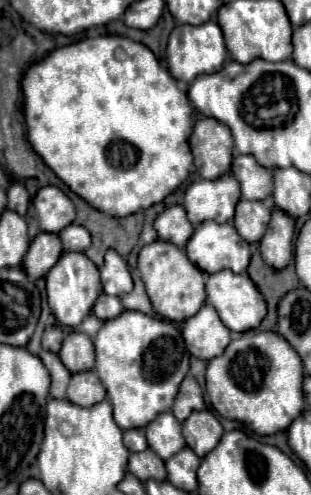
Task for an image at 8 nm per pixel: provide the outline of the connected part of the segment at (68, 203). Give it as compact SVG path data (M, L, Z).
M44 186L34 196L36 220L44 232L58 234L74 222L74 204L58 186Z

